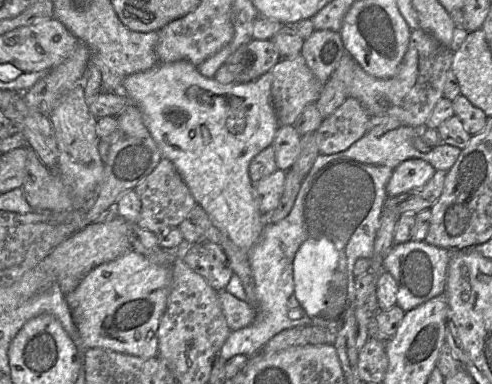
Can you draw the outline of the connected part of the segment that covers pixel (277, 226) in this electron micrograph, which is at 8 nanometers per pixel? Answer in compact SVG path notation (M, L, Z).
M402 125L396 129L392 129L386 133L384 133L381 136L374 136L371 135L369 133L366 133L363 137L361 137L359 140L357 140L355 143L353 143L348 149L342 151L342 152L338 152L335 154L329 154L329 155L325 155L325 154L319 154L313 165L312 168L310 169L309 173L302 179L301 184L300 184L300 189L298 191L298 194L295 198L294 204L289 212L289 214L282 220L280 220L279 222L276 223L267 223L264 226L263 232L260 236L260 238L258 239L258 241L253 245L253 247L250 249L250 251L248 252L248 261L250 264L250 268L252 270L252 274L254 277L254 281L255 281L255 296L256 296L256 305L253 306L255 309L255 318L253 320L253 322L244 327L241 328L239 330L235 330L235 331L231 331L231 333L229 334L228 338L226 339L226 341L224 342L223 346L220 349L220 357L226 362L227 360L229 360L230 358L232 358L233 356L242 354L245 355L247 357L251 357L254 354L258 353L260 351L260 349L277 333L279 333L280 331L282 331L283 329L289 329L290 326L296 325L299 322L296 322L298 320L290 320L288 319L289 314L294 313L295 315L300 314L301 317L299 316L299 320L302 319L302 315L304 313L306 313L303 308L301 307L301 305L299 304L299 302L297 301L295 294L294 294L294 282L293 282L293 260L295 257L295 254L300 246L300 243L303 240L309 240L309 241L320 241L320 244L316 244L318 249L320 250L340 250L340 249L345 249L345 255L346 255L346 269L347 269L347 290L348 290L348 284L349 284L349 280L354 280L354 274L353 274L353 269L354 269L354 264L355 262L359 259L359 258L367 258L367 259L371 259L374 253L374 242L375 242L375 238L377 235L377 231L380 227L380 219L381 219L381 215L383 212L383 208L385 205L386 200L388 199L388 194L386 191L386 186L388 181L390 180L393 171L395 170L395 168L402 163L405 160L408 159L413 159L416 156L419 156L419 151L415 149L415 147L413 146L413 140L416 136L421 134L421 130L423 128L418 128L418 127L412 127L412 126L405 126Z

